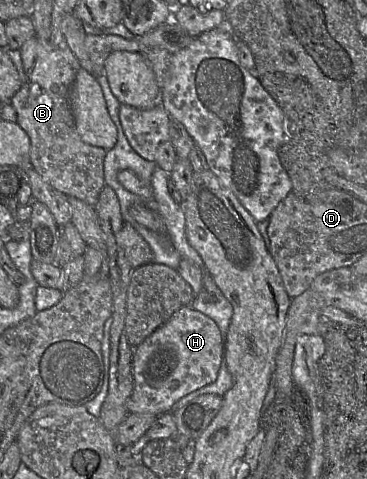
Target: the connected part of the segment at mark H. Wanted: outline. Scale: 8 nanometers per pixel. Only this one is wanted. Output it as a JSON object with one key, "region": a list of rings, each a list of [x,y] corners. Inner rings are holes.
{"region":[[[191,306],[179,309],[165,324],[134,347],[132,356],[134,387],[126,403],[129,414],[170,413],[173,405],[182,397],[216,381],[223,357],[224,339],[217,323]]]}

